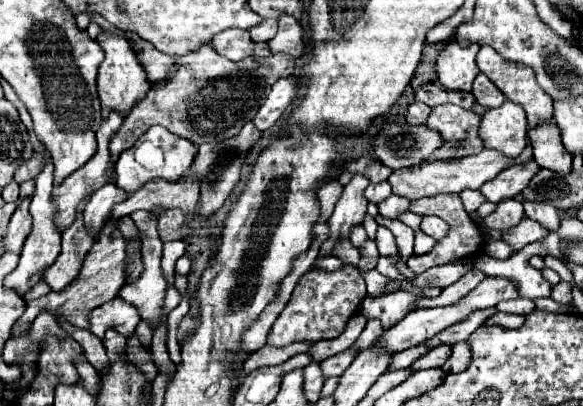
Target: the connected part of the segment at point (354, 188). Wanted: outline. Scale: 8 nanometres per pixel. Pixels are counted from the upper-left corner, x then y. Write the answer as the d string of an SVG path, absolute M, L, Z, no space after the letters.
M353 174L351 182L343 188L341 198L335 204L335 212L329 220L331 238L321 246L321 254L331 254L337 238L347 238L351 228L363 222L363 216L367 212L365 202L365 188L369 186L369 178L363 178L363 174Z

